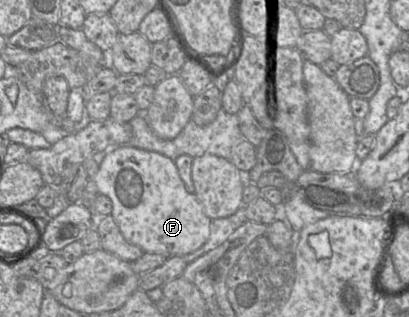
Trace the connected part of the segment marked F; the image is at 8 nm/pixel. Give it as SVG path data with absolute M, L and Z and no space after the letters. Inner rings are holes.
M131 145L114 147L102 155L99 169L92 179L92 189L111 200L111 216L123 237L143 253L160 254L166 258L184 257L203 246L209 238L211 219L204 213L195 194L186 190L174 160L163 154Z

